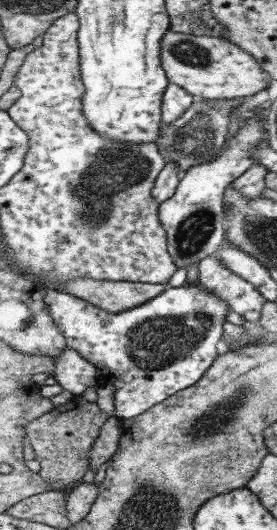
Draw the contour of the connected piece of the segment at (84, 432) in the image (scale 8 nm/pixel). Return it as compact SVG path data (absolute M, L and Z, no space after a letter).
M74 397L63 407L57 405L27 425L26 438L33 446L34 459L41 465L39 474L50 485L50 489L65 489L69 483L81 481L89 469L87 458L91 444L100 435L101 427L108 418L107 413L98 408L96 403Z

